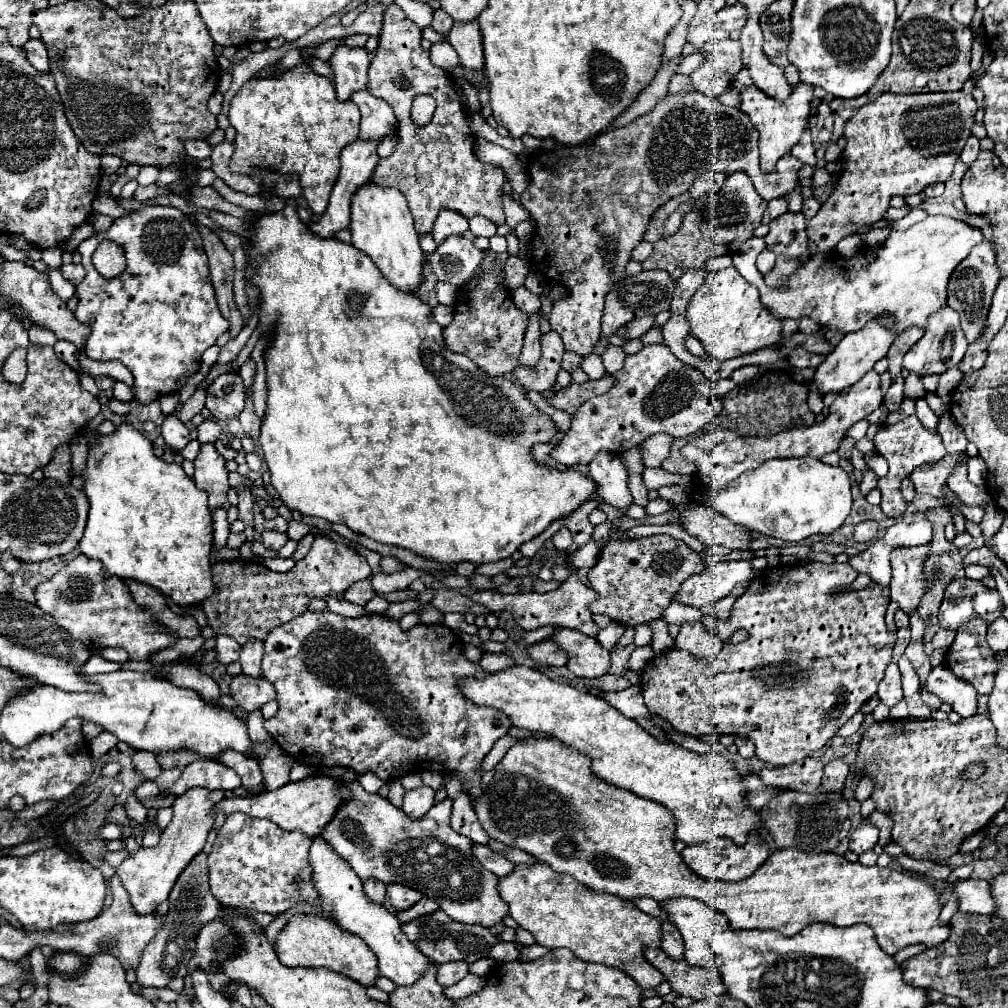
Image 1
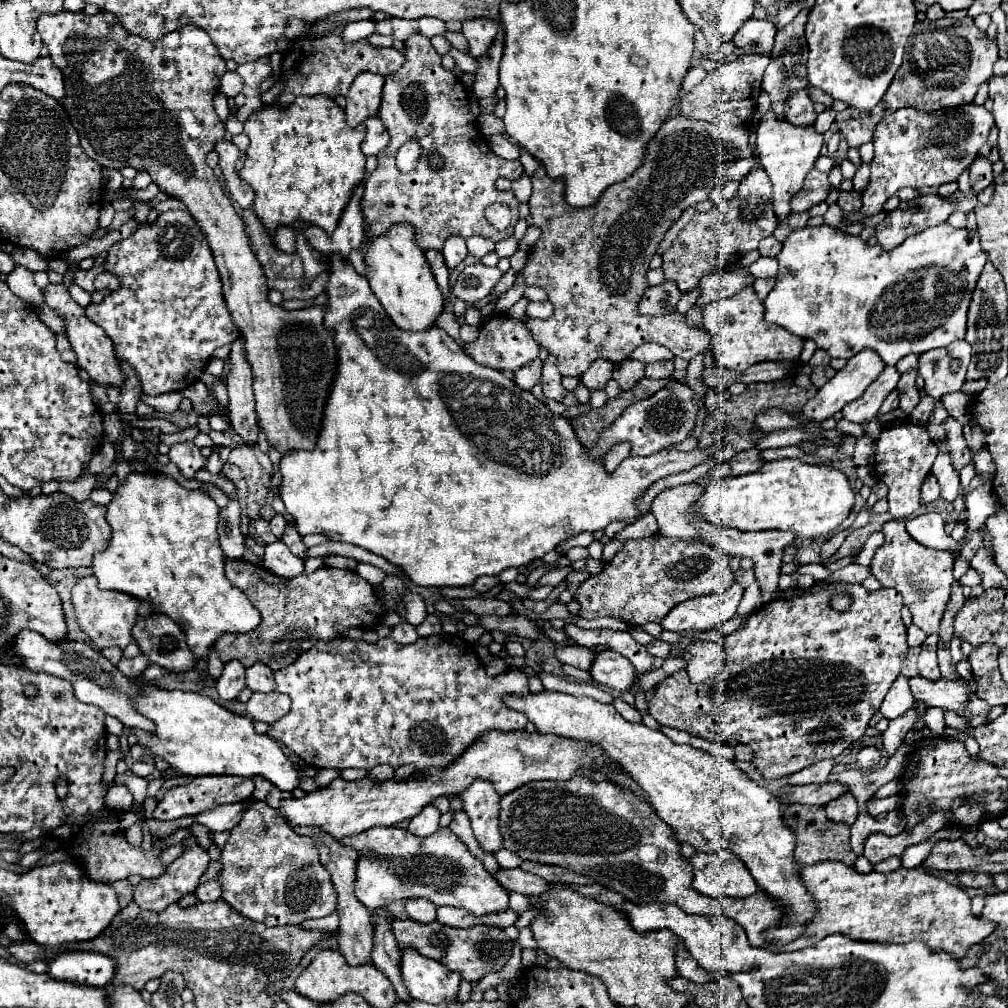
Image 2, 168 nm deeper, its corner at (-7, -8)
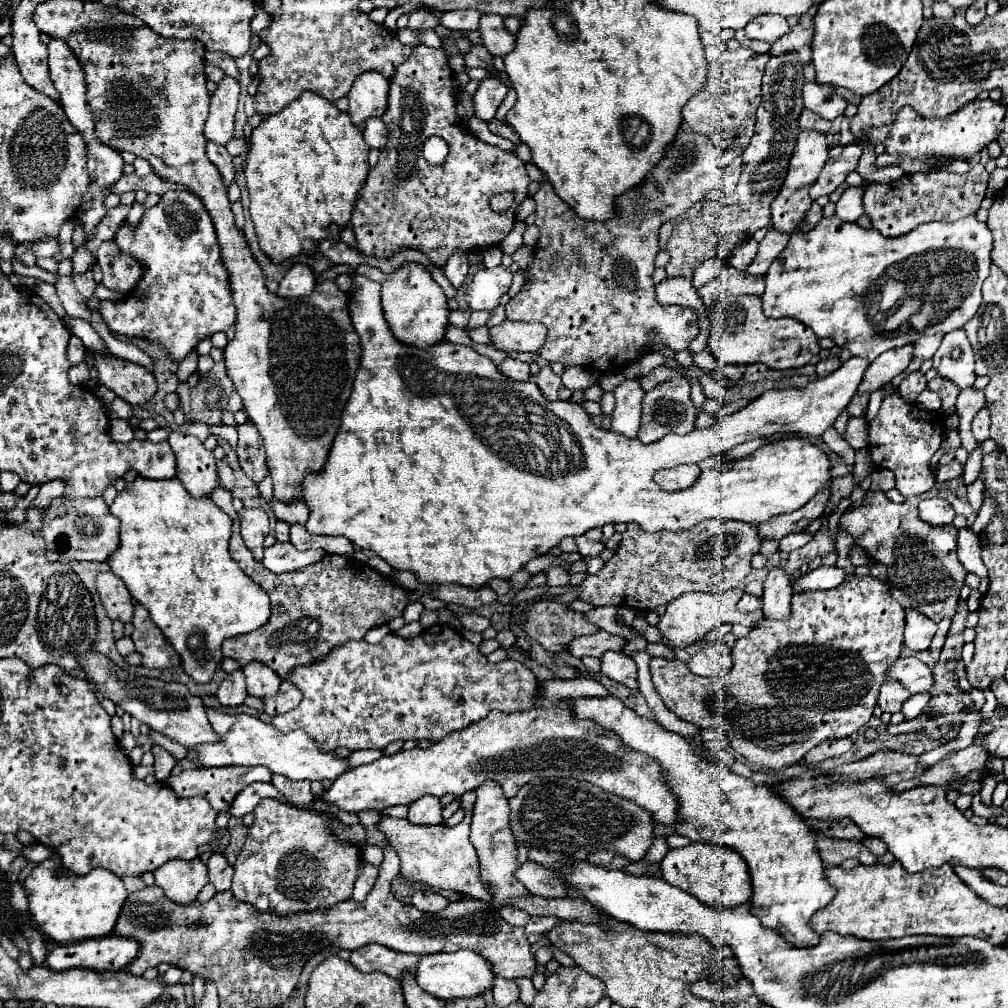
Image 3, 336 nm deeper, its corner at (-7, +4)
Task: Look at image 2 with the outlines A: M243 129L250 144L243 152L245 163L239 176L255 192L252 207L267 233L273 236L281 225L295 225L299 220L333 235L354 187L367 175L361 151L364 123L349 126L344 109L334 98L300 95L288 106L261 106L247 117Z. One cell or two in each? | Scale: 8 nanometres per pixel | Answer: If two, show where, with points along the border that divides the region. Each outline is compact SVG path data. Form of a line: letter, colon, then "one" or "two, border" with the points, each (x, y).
A: one

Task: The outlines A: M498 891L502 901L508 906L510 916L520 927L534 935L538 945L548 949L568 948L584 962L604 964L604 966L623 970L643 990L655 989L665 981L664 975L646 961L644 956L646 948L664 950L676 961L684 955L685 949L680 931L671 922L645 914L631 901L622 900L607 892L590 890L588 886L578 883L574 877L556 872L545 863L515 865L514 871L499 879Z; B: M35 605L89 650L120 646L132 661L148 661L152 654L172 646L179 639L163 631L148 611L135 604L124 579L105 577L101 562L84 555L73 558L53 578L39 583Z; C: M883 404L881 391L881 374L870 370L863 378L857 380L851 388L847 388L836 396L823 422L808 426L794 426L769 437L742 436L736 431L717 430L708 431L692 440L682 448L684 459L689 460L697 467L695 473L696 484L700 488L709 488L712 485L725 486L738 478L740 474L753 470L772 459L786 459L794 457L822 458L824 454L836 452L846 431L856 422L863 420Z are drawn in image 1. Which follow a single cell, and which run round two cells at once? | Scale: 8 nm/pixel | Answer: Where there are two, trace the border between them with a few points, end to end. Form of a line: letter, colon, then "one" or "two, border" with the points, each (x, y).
A: two, border (662, 920), (660, 927), (661, 948)
B: one
C: one

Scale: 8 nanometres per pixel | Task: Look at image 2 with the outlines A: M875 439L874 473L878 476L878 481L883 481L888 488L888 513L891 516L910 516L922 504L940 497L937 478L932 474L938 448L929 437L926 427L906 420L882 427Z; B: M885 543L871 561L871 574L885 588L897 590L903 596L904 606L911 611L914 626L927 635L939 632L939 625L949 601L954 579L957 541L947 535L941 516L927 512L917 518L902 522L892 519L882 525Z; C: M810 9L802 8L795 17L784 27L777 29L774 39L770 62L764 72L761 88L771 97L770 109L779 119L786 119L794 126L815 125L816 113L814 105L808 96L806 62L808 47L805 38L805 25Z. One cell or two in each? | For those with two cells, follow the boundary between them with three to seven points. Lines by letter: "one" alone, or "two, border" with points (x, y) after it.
A: two, border (931, 473), (922, 481), (919, 488), (919, 498), (922, 503)
B: two, border (904, 522), (906, 531), (922, 545), (949, 550), (954, 554)
C: two, border (805, 89), (800, 88), (793, 91), (782, 102), (784, 118)

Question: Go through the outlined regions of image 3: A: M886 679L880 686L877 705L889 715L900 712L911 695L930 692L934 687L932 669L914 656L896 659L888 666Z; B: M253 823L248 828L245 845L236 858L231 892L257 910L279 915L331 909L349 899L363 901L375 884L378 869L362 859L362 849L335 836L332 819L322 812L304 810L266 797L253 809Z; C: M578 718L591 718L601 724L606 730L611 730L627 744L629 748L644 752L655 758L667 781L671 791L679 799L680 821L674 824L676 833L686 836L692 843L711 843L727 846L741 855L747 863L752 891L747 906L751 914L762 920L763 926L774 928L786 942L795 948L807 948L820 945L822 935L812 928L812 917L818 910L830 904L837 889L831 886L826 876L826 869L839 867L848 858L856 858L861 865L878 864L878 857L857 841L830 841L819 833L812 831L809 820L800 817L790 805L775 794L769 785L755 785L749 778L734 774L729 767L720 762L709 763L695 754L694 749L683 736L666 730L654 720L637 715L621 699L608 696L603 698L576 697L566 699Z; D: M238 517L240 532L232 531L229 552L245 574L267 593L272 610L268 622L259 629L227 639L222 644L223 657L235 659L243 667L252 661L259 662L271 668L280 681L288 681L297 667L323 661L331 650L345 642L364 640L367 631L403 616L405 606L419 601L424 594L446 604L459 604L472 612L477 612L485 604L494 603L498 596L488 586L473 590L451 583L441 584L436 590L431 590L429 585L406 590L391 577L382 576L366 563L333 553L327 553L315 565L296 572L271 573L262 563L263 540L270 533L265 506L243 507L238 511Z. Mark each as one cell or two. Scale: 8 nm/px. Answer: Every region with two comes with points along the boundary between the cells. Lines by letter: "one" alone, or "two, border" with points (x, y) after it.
A: two, border (887, 680), (889, 678), (898, 681), (912, 694)
B: two, border (362, 859), (354, 881), (352, 898)
C: two, border (814, 833), (819, 855), (826, 868)
D: two, border (240, 532), (244, 546), (257, 560), (261, 561)

